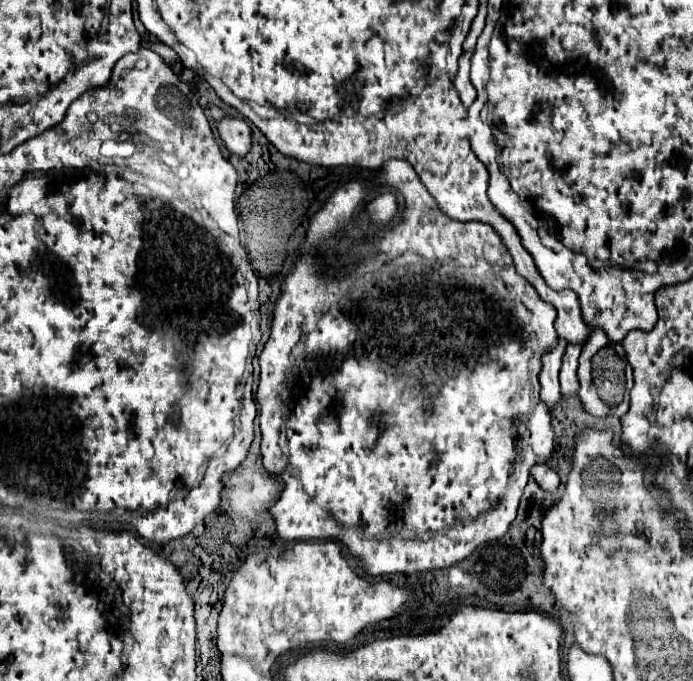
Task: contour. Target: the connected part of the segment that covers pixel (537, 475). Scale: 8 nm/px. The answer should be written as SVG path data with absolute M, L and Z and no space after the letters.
M537 463L533 469L531 469L531 475L533 475L533 479L541 485L541 489L545 489L545 491L555 491L557 487L559 487L559 477L557 477L557 473L549 467L549 465L545 465L545 463Z

